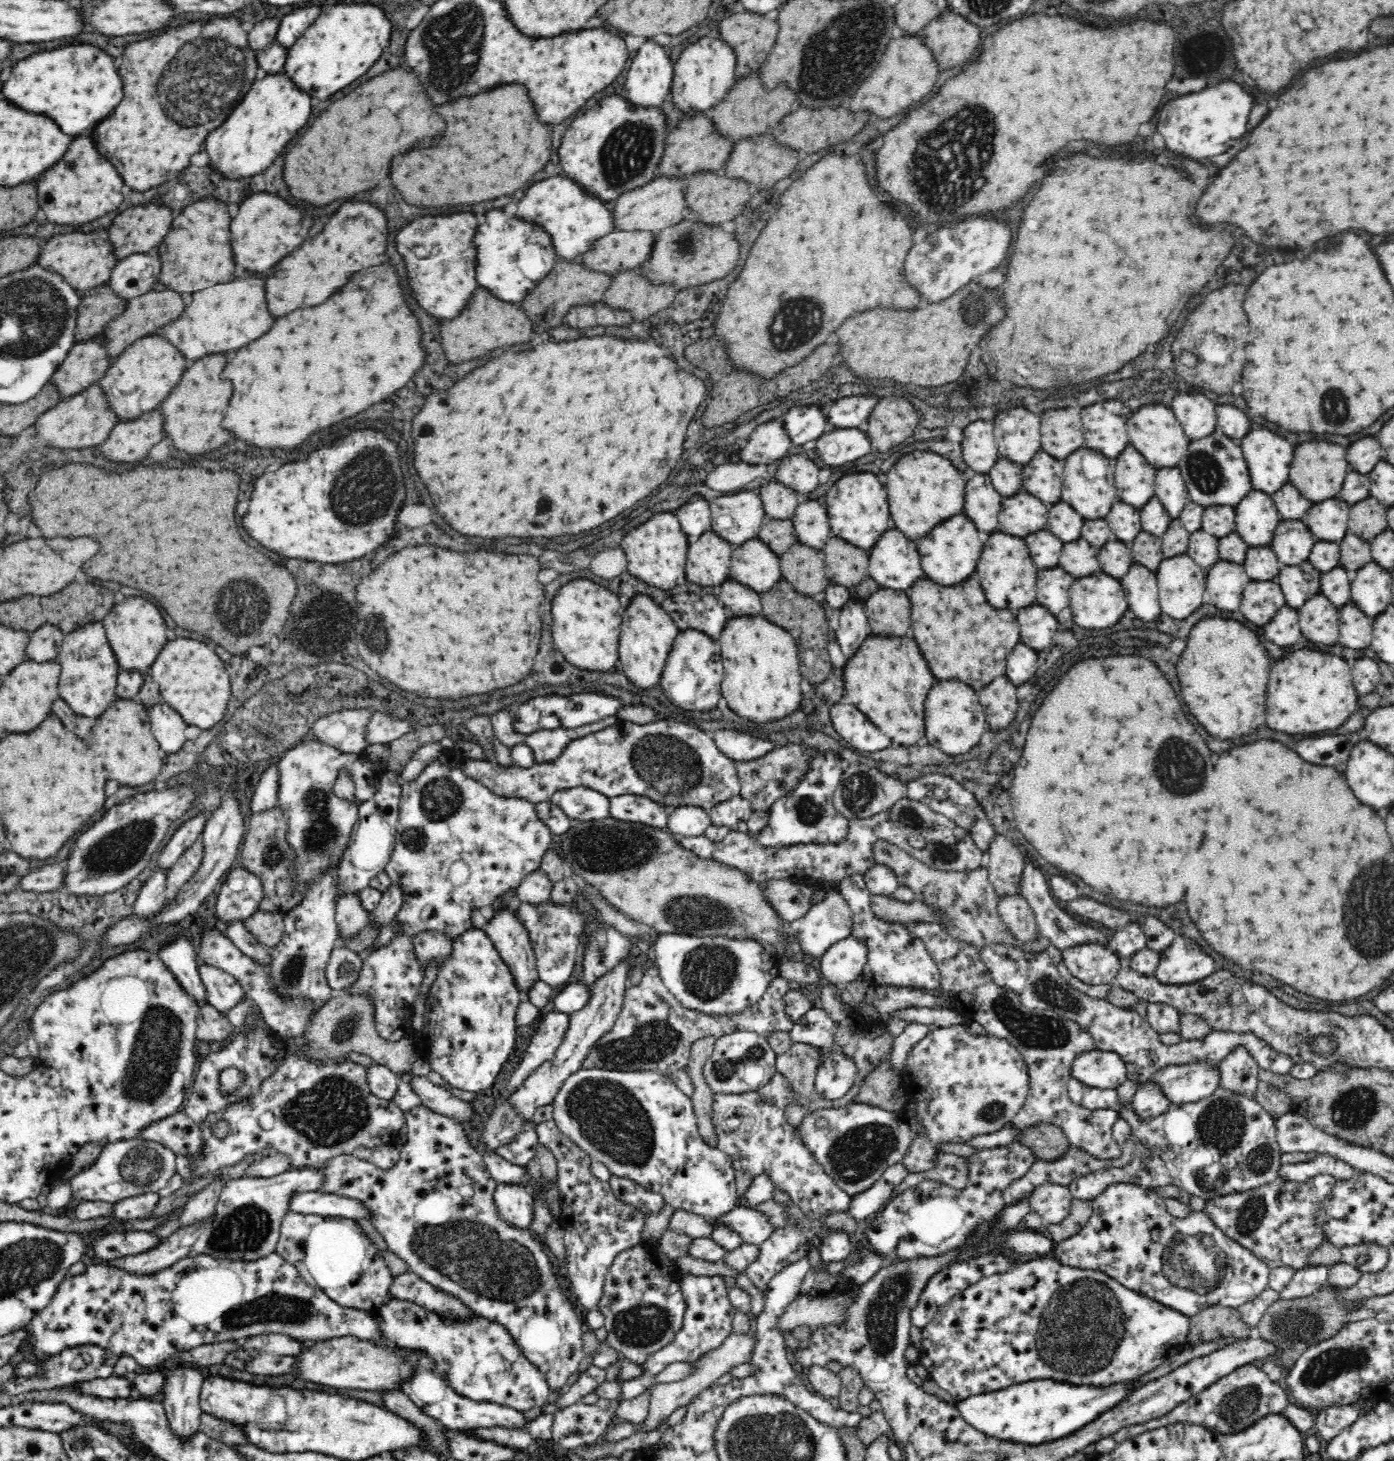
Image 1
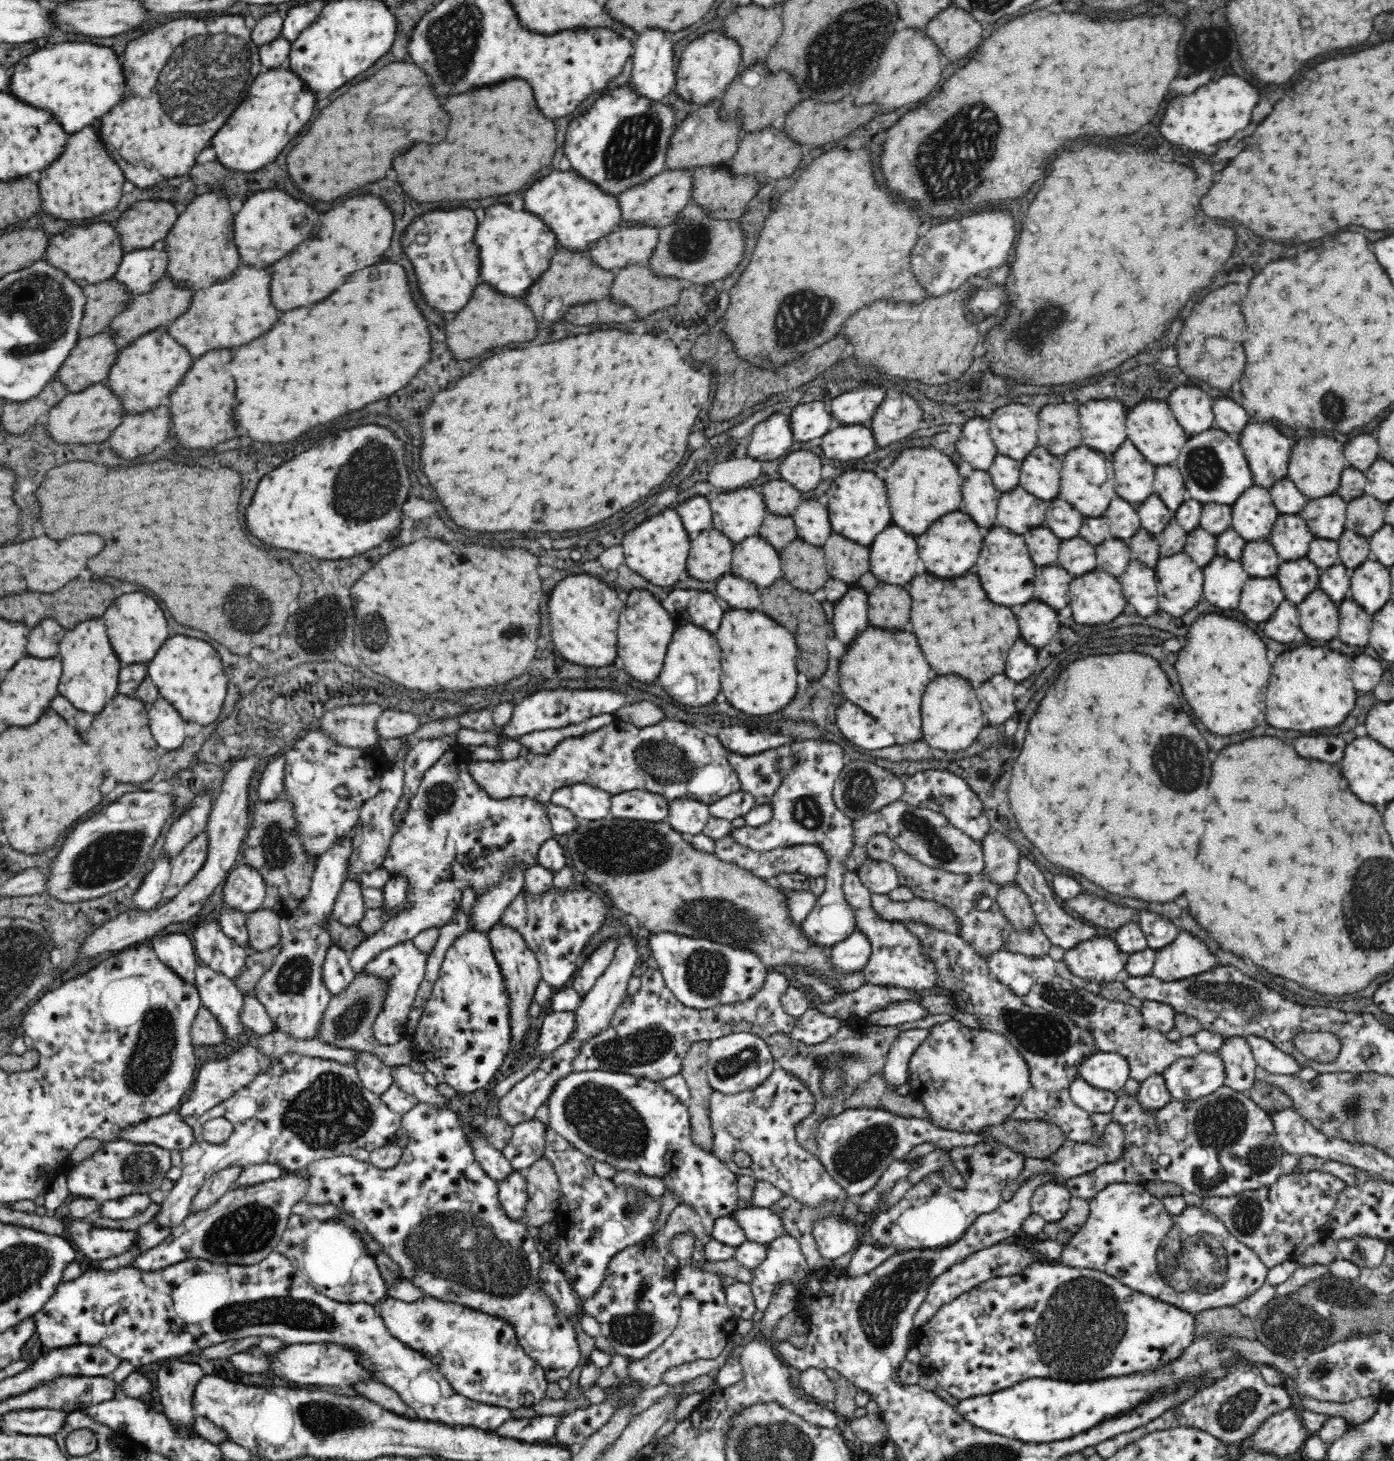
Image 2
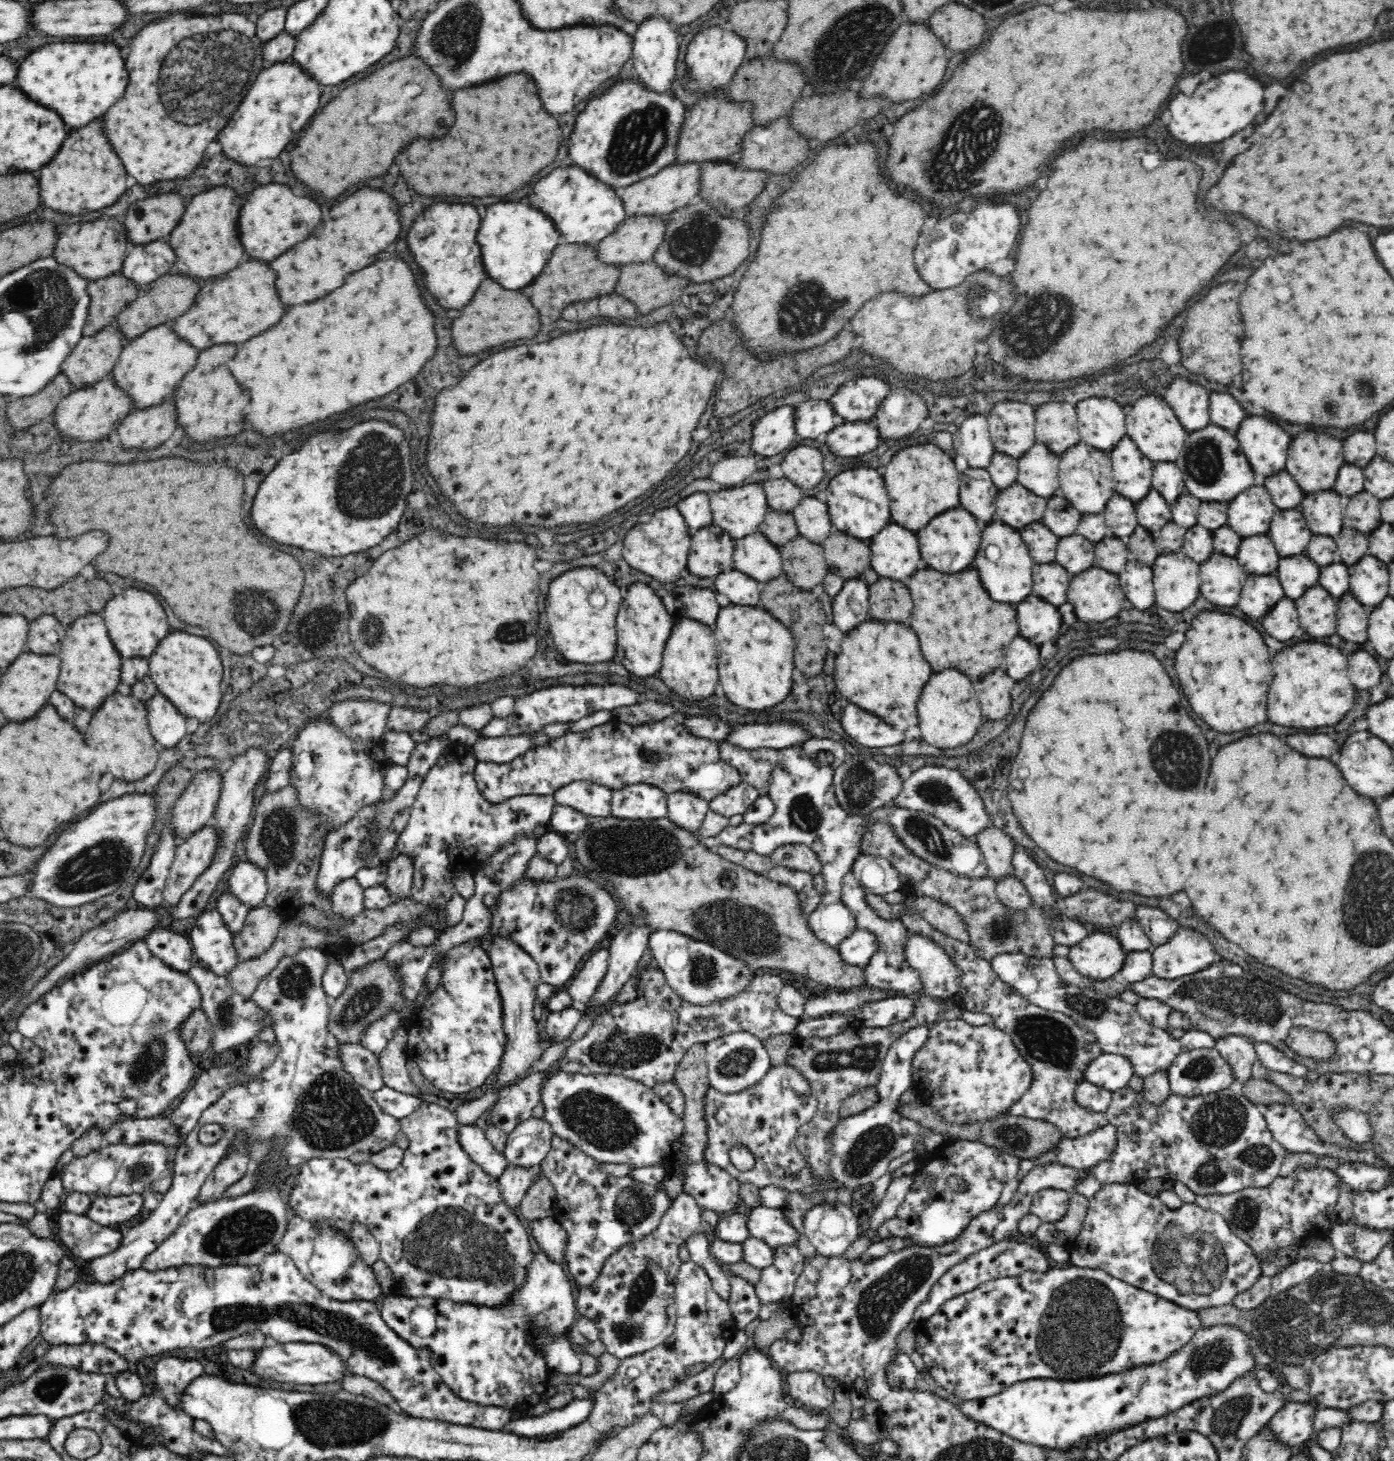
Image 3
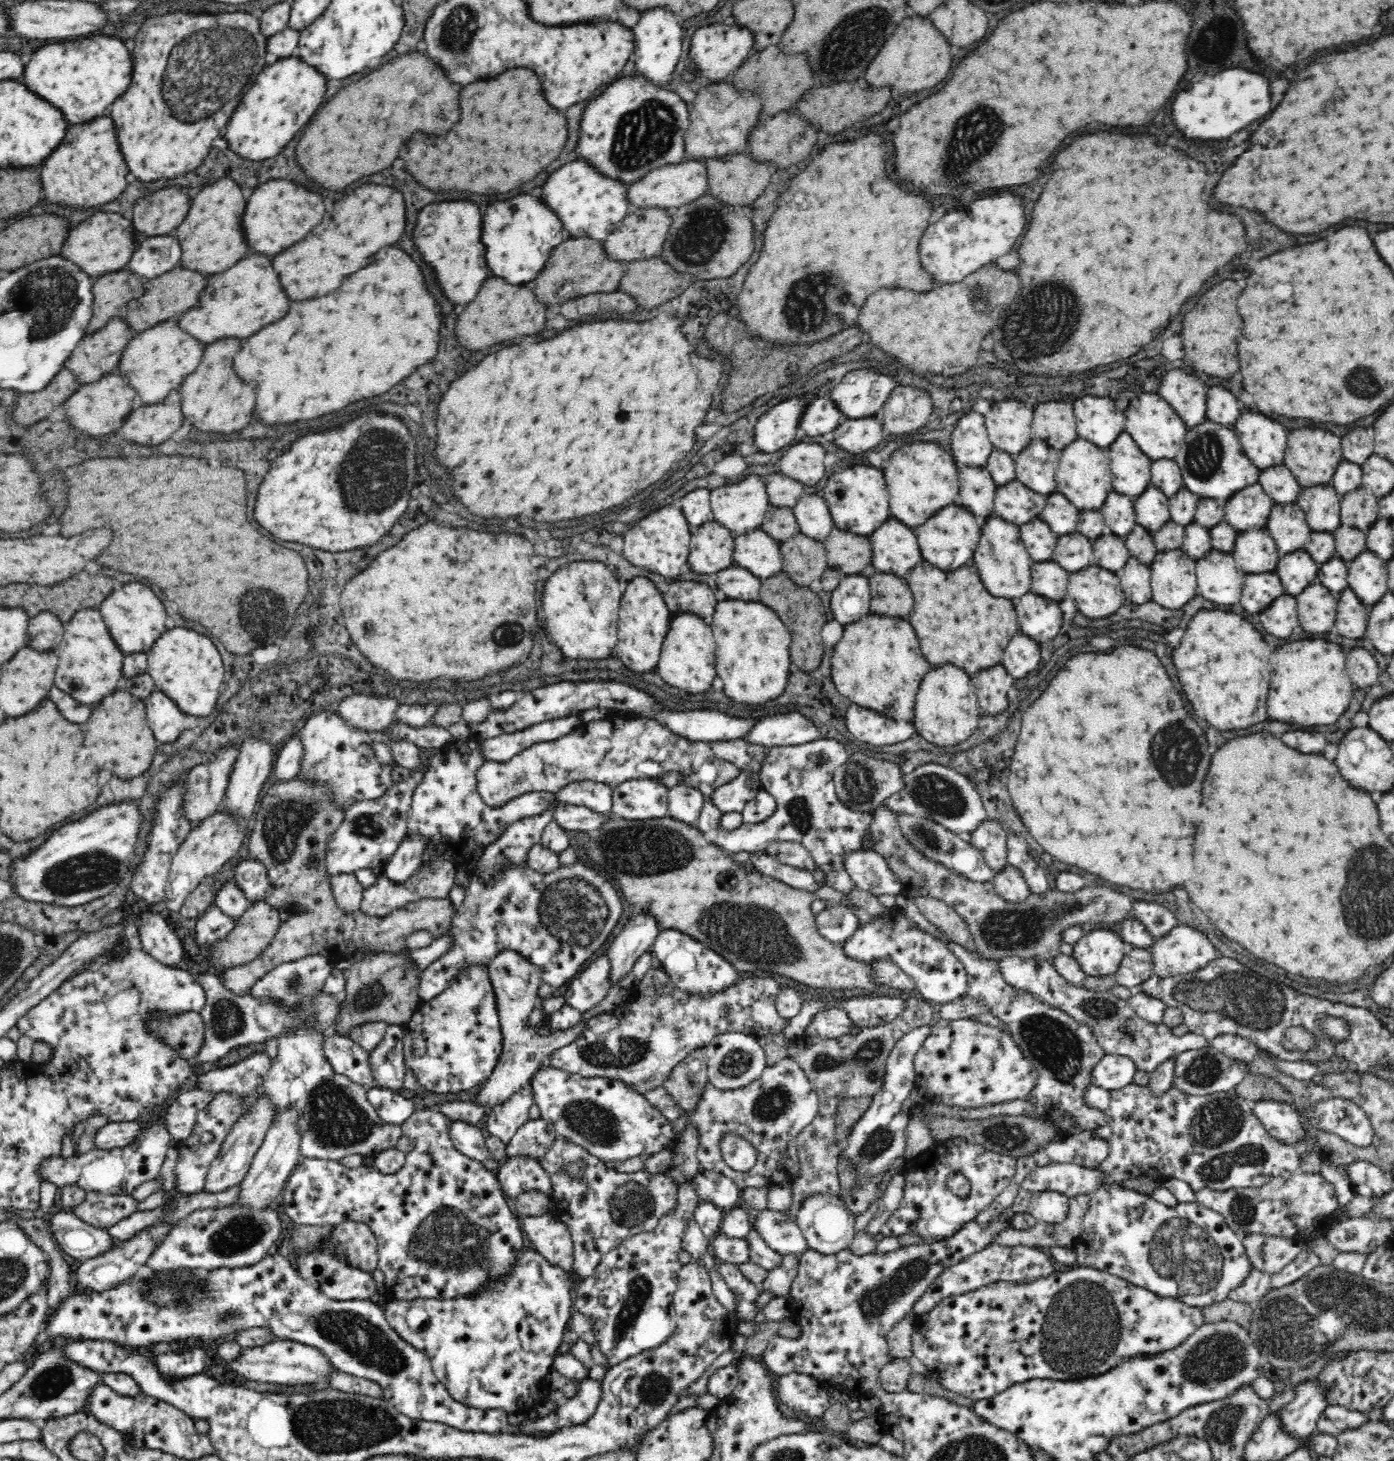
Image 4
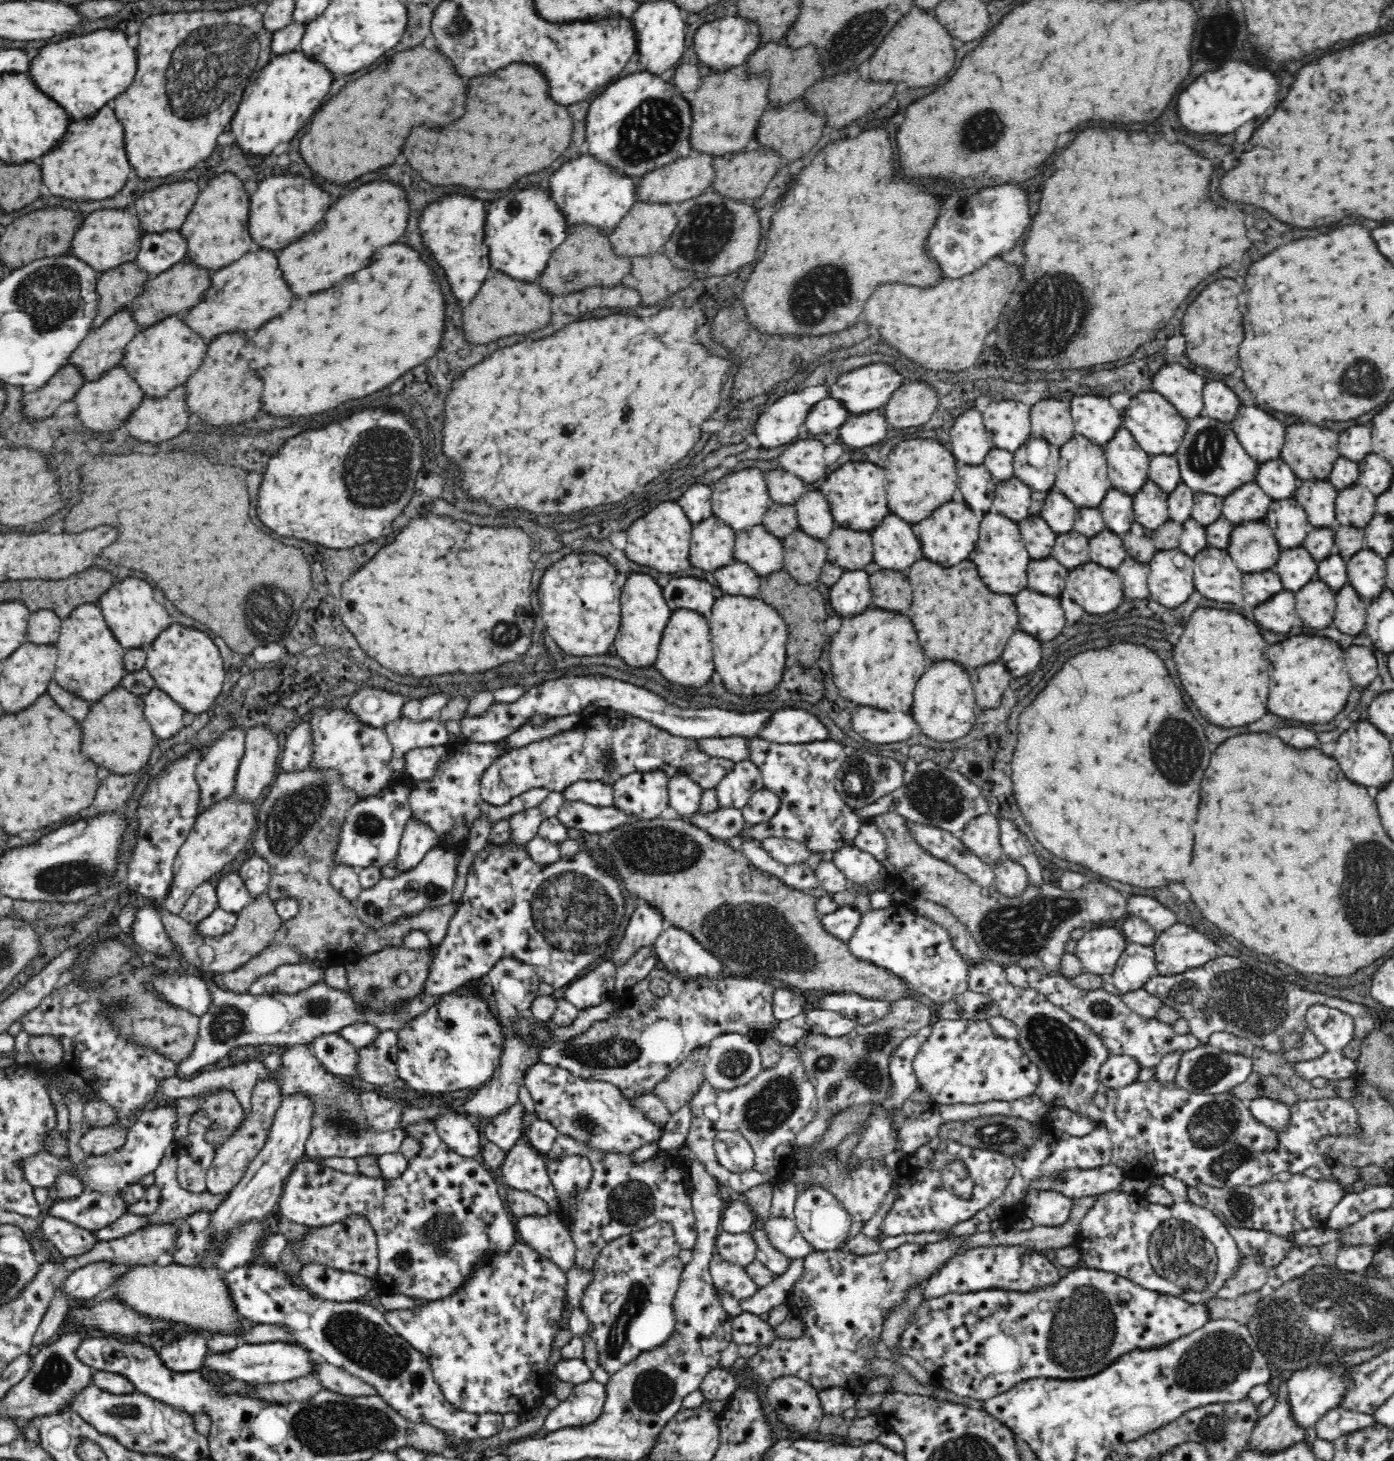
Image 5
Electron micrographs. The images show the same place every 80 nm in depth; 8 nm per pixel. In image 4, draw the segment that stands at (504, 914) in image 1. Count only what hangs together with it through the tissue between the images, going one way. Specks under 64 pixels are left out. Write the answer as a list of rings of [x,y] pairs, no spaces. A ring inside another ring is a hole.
[[[503,950],[495,956],[487,966],[488,977],[492,983],[496,997],[501,1033],[503,1034],[503,1051],[494,1067],[493,1073],[487,1078],[483,1087],[477,1092],[472,1103],[480,1107],[486,1107],[490,1111],[495,1106],[501,1105],[516,1094],[522,1087],[529,1084],[532,1074],[547,1064],[548,1054],[552,1050],[568,1046],[574,1042],[586,1030],[584,1018],[580,1022],[567,1028],[565,1031],[552,1031],[552,1036],[541,1036],[528,1023],[528,1014],[534,1010],[535,1000],[539,999],[541,974],[538,966],[530,963],[514,951]]]

